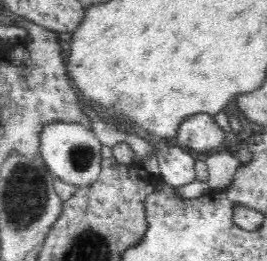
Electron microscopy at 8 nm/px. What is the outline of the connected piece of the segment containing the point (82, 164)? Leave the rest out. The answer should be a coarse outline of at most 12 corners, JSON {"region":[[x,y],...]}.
{"region":[[48,122],[39,151],[61,181],[94,183],[102,143],[91,127]]}

